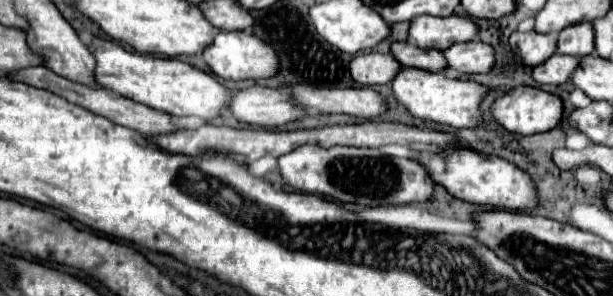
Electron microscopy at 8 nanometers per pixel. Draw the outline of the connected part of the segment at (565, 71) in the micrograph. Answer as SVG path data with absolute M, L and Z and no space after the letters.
M553 54L549 60L533 68L533 78L539 84L563 84L567 78L573 74L573 70L579 66L577 56L563 56L563 54Z

